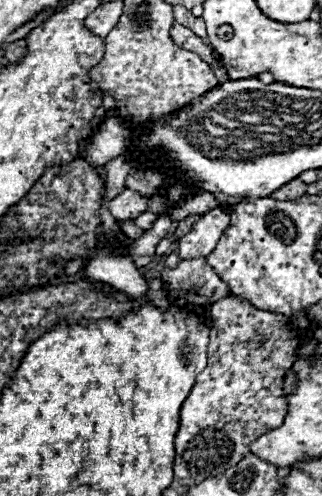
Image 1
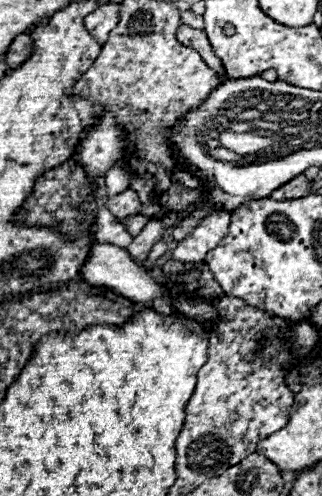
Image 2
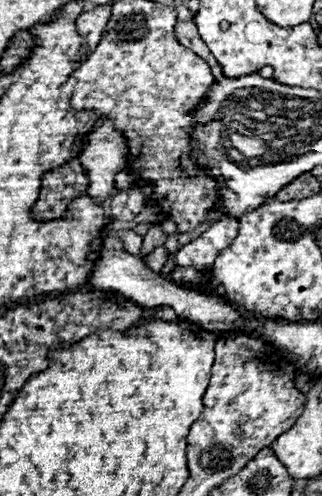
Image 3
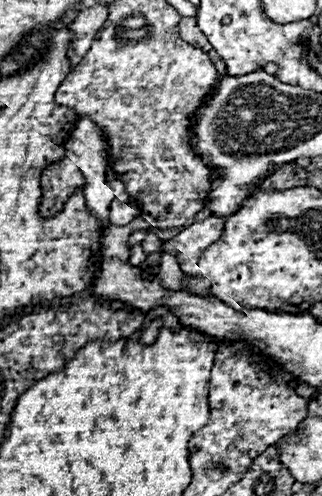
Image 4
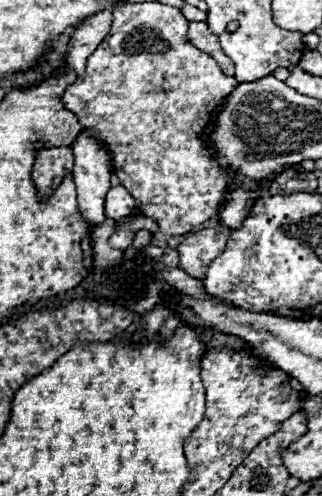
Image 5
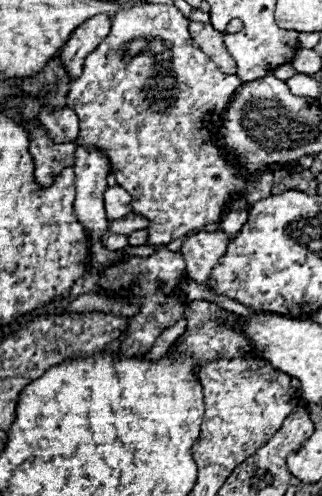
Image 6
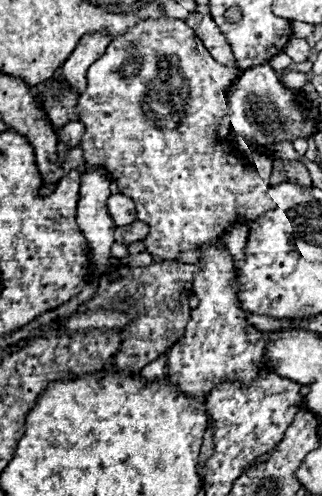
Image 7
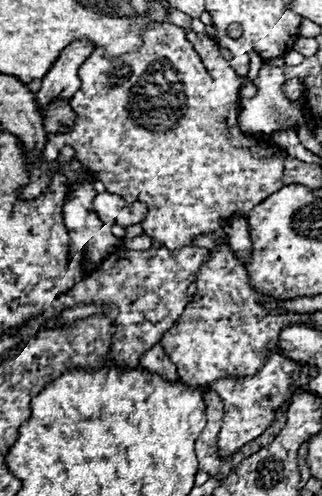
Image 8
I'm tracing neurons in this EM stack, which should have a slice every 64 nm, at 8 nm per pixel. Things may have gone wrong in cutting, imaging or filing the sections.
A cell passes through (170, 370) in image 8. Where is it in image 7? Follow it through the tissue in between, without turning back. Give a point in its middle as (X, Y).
(158, 371)

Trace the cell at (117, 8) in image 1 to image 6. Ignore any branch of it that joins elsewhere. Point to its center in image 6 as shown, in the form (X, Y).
(89, 36)

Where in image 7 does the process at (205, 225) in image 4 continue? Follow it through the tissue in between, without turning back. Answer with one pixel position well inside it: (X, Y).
(220, 346)

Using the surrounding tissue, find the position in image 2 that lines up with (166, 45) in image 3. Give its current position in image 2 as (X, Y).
(173, 47)

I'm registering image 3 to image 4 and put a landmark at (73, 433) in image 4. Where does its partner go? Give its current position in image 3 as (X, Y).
(73, 430)

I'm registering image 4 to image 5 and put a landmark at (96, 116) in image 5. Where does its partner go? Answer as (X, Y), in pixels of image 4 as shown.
(89, 111)

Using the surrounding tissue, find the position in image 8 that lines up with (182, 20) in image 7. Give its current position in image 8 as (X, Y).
(171, 20)

